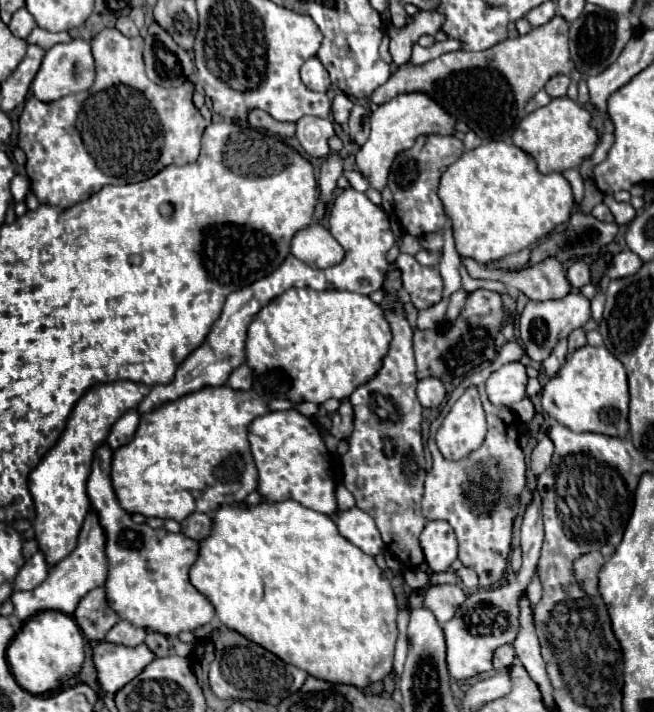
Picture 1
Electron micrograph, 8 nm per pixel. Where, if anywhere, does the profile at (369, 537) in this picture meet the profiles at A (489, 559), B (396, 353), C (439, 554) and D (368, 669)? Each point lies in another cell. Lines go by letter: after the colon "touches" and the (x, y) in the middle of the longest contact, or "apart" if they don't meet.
A: apart
B: touches (374, 523)
C: apart
D: touches (356, 546)

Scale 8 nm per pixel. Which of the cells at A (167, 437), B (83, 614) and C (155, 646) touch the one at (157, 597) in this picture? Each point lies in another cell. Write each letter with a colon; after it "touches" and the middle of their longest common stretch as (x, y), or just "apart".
A: touches (113, 487)
B: touches (109, 606)
C: touches (161, 633)

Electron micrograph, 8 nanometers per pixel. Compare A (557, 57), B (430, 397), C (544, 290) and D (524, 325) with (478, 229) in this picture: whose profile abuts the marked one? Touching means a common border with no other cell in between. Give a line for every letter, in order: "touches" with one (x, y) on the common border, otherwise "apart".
A: touches (496, 140)
B: apart
C: touches (473, 260)
D: apart

